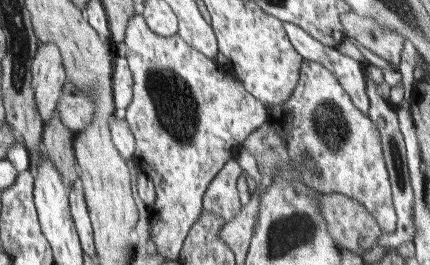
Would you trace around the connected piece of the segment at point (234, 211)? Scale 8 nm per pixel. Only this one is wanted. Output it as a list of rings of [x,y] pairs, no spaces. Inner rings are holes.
[[[235,159],[225,164],[210,182],[202,201],[202,208],[225,218],[225,223],[241,212],[242,203],[236,184],[243,169]]]

